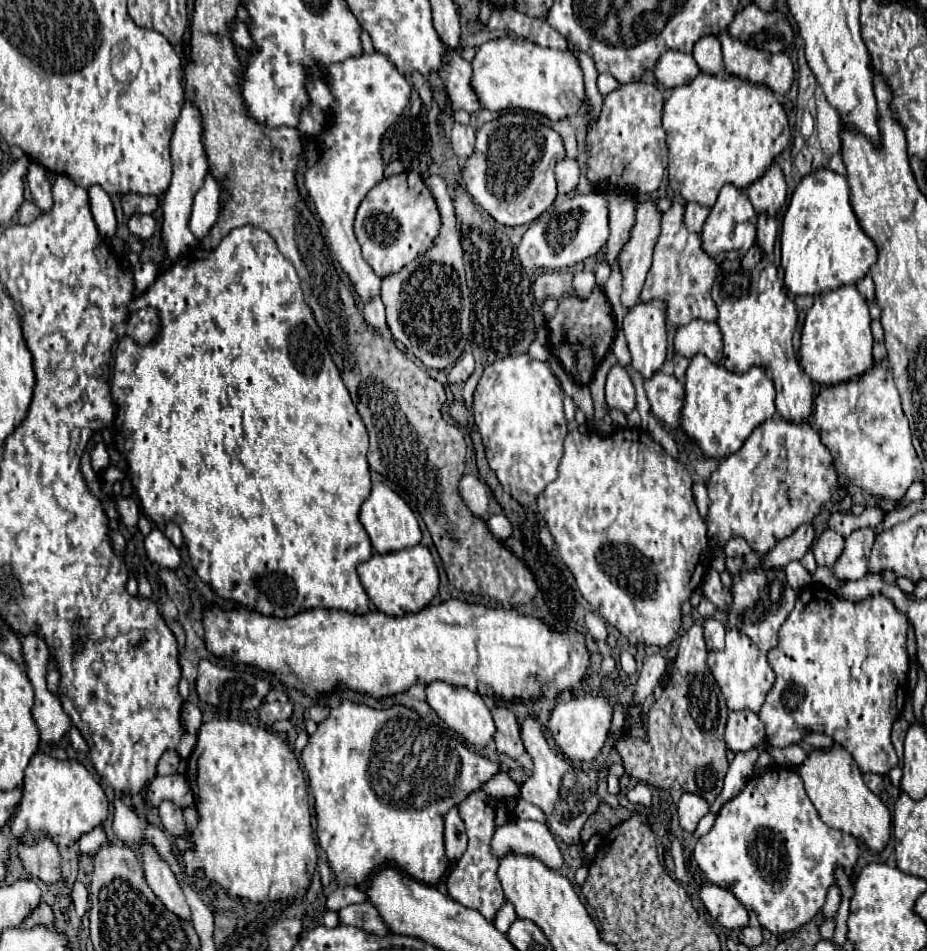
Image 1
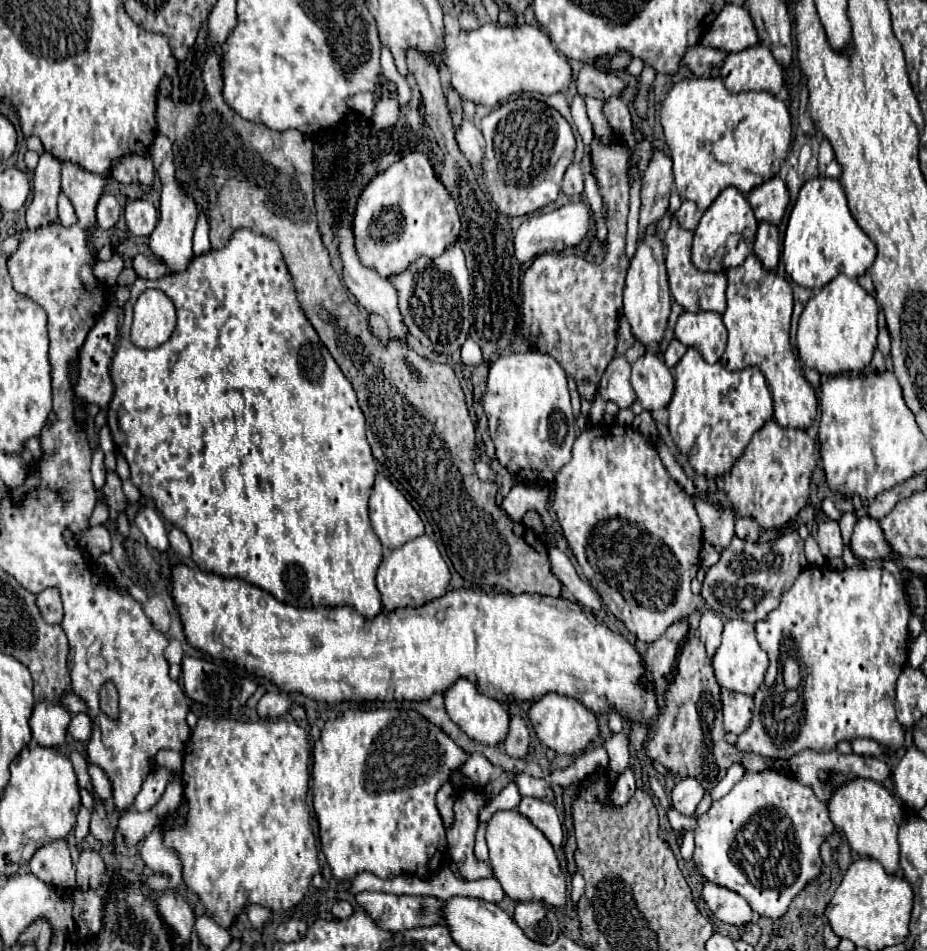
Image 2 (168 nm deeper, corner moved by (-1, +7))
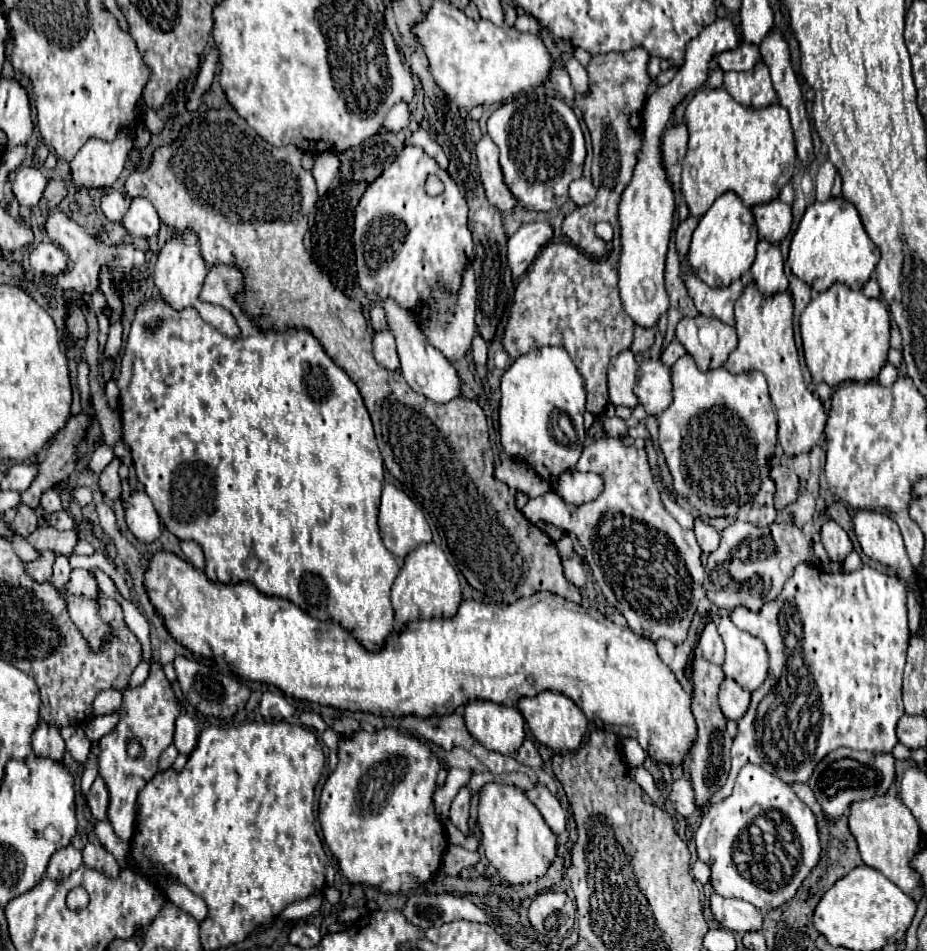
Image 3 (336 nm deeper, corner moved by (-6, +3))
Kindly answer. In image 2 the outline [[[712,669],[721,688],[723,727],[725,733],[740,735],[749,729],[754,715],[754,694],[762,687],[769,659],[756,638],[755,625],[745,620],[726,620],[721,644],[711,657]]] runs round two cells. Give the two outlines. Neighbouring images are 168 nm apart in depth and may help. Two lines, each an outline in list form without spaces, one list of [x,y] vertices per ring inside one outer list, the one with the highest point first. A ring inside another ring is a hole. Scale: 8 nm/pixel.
[[[726,620],[721,644],[711,657],[711,664],[717,684],[721,689],[754,697],[757,690],[762,687],[765,672],[769,668],[768,656],[756,638],[755,625],[745,620]]]
[[[721,689],[721,700],[725,733],[733,732],[733,734],[740,735],[746,732],[753,720],[755,709],[753,697]]]

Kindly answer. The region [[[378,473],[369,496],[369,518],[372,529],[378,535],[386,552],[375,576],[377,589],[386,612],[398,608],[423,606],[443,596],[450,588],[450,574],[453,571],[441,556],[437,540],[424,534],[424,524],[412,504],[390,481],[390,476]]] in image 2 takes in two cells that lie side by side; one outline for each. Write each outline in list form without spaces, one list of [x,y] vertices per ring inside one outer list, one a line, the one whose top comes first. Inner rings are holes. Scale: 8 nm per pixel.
[[[378,473],[377,477],[375,477],[374,487],[371,496],[369,496],[369,518],[372,529],[378,535],[384,551],[387,552],[404,546],[406,542],[414,540],[418,536],[425,535],[425,528],[412,504],[390,481],[390,476],[385,474],[385,477],[382,476],[382,473]]]
[[[418,536],[400,548],[387,551],[383,555],[383,560],[375,576],[383,609],[386,612],[393,612],[398,608],[417,608],[440,598],[451,586],[451,584],[448,585],[450,574],[453,576],[453,571],[442,558],[434,537]]]

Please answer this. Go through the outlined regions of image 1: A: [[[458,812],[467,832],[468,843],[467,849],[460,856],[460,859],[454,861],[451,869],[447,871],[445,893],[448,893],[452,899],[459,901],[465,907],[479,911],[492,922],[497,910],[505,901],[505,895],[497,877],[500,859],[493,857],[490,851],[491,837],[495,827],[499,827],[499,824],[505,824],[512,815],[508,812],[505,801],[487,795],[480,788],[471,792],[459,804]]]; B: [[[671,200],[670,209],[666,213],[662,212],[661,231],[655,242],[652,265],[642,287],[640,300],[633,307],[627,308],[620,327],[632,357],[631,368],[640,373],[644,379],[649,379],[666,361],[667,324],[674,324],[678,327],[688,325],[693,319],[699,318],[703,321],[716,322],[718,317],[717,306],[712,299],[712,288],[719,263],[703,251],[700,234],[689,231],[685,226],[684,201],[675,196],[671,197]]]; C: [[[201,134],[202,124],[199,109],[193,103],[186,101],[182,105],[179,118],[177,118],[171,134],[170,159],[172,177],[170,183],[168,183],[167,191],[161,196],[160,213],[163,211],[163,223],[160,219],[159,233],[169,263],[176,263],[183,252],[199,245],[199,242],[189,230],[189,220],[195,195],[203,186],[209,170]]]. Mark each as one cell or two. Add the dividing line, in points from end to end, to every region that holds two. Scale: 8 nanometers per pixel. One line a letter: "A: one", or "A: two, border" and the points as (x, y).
A: one
B: two, border (640, 300), (660, 298), (665, 303), (665, 321), (667, 323)
C: one

